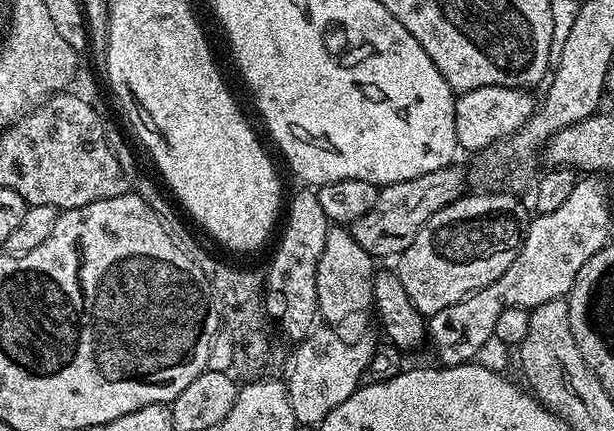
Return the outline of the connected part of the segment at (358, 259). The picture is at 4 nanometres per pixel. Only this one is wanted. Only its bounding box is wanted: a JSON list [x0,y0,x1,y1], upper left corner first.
[317,225,377,342]

